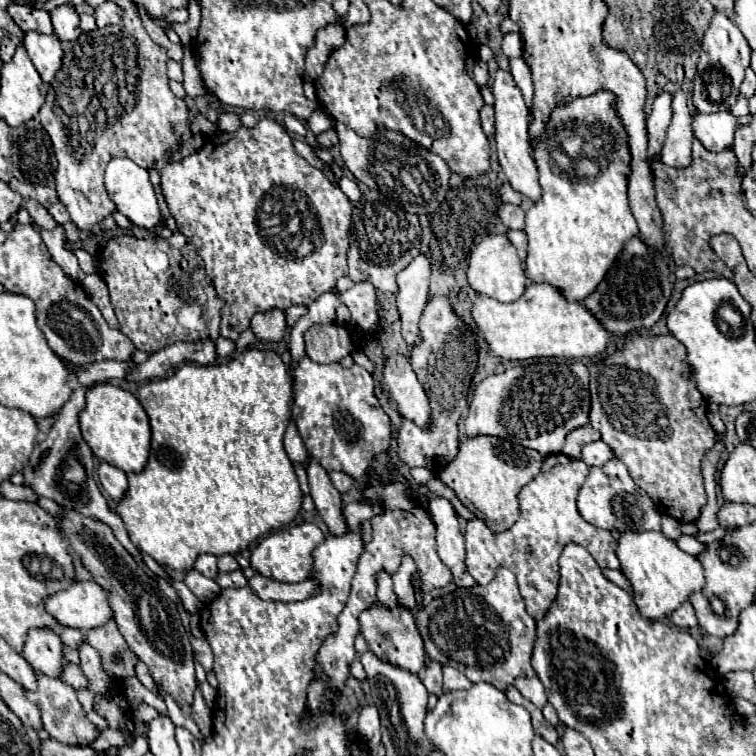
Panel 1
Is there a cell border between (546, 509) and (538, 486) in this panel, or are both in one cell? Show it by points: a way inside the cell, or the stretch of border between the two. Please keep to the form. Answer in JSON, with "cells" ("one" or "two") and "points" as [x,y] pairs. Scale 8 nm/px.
{"cells":"one","points":[[545,498]]}

